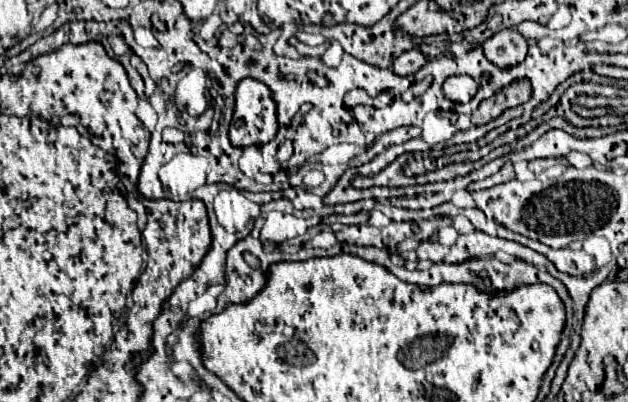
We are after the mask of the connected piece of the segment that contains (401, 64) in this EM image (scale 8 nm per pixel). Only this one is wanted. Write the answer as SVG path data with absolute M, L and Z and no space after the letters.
M412 49L412 51L402 53L402 55L400 55L400 57L394 61L392 71L394 71L396 75L400 75L400 77L408 77L408 75L416 73L416 71L418 71L418 69L420 69L424 63L426 63L424 55L422 55L420 51Z

